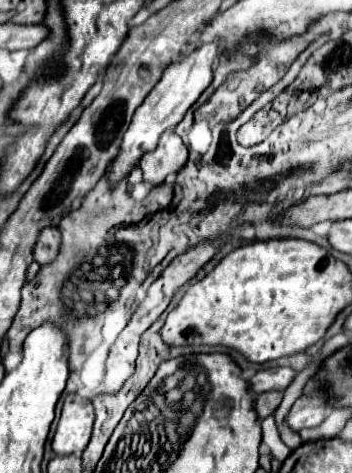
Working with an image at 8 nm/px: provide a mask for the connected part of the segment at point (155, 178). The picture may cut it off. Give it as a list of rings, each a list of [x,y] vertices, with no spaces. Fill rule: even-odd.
[[[167,131],[161,135],[157,149],[143,155],[139,167],[143,171],[143,181],[157,187],[167,179],[167,175],[179,173],[185,163],[187,163],[185,143],[173,131]]]

